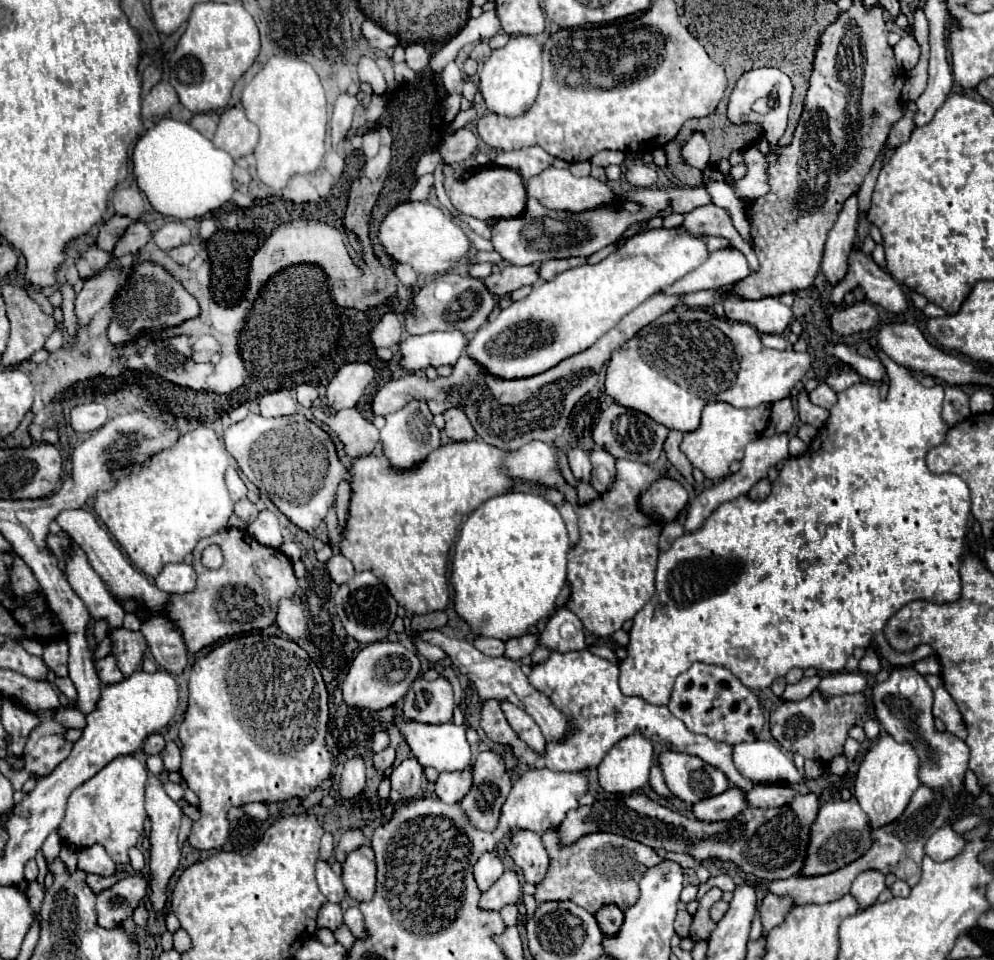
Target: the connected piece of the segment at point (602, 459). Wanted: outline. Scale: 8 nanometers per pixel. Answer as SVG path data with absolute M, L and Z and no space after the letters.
M596 447L590 453L592 461L592 487L598 493L604 493L616 481L616 459L602 447Z

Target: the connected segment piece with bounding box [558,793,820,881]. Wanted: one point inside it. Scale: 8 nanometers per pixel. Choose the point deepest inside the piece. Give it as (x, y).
(770, 844)

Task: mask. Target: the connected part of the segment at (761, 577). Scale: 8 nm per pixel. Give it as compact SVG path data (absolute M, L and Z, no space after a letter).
M874 337L870 338L870 345L882 360L886 368L888 379L888 395L886 399L880 397L876 383L862 381L838 393L838 403L830 409L828 421L818 429L818 435L808 445L806 453L800 457L790 457L784 461L778 479L772 483L772 493L762 501L752 501L748 495L740 495L734 501L720 505L704 527L694 533L686 533L678 537L672 547L658 557L656 569L656 593L652 599L636 613L634 627L630 631L628 643L628 657L620 663L620 689L624 695L638 695L644 697L648 703L666 705L672 693L672 685L684 669L692 663L702 661L710 665L720 665L730 669L746 687L750 689L766 689L772 685L776 677L784 677L790 669L818 669L818 671L842 671L846 659L852 655L856 647L874 647L880 655L894 667L908 667L920 659L926 659L934 653L928 644L921 644L912 653L896 653L884 639L882 627L886 621L906 603L922 599L930 603L954 603L960 597L960 565L966 551L970 551L966 533L968 533L968 519L970 519L970 493L968 485L954 473L936 475L926 467L926 453L940 445L948 433L948 425L942 419L942 401L944 389L942 385L924 387L920 385L906 367L896 365L877 347Z

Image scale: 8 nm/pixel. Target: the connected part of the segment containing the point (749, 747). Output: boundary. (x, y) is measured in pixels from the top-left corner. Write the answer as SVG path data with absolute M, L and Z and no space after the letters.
M742 741L740 745L732 747L732 757L738 773L754 783L804 783L794 761L790 761L770 741Z

